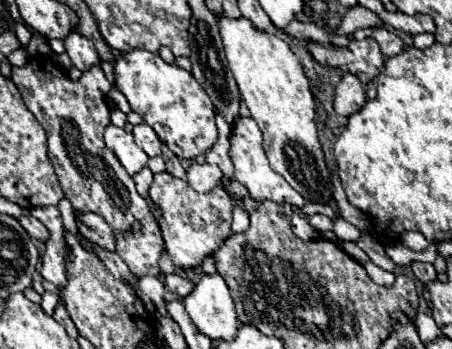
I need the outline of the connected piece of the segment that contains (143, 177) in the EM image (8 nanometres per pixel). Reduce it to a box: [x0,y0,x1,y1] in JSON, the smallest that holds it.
[134,167,152,203]

